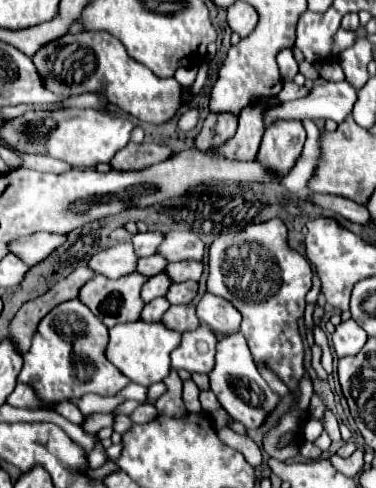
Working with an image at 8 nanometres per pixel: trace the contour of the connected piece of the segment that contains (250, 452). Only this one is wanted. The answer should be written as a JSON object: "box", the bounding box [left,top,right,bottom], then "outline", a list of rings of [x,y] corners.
{"box":[217,428,263,467],"outline":[[[230,428],[218,430],[217,435],[223,443],[240,451],[252,467],[259,466],[263,462],[262,452],[251,438],[239,435]]]}

